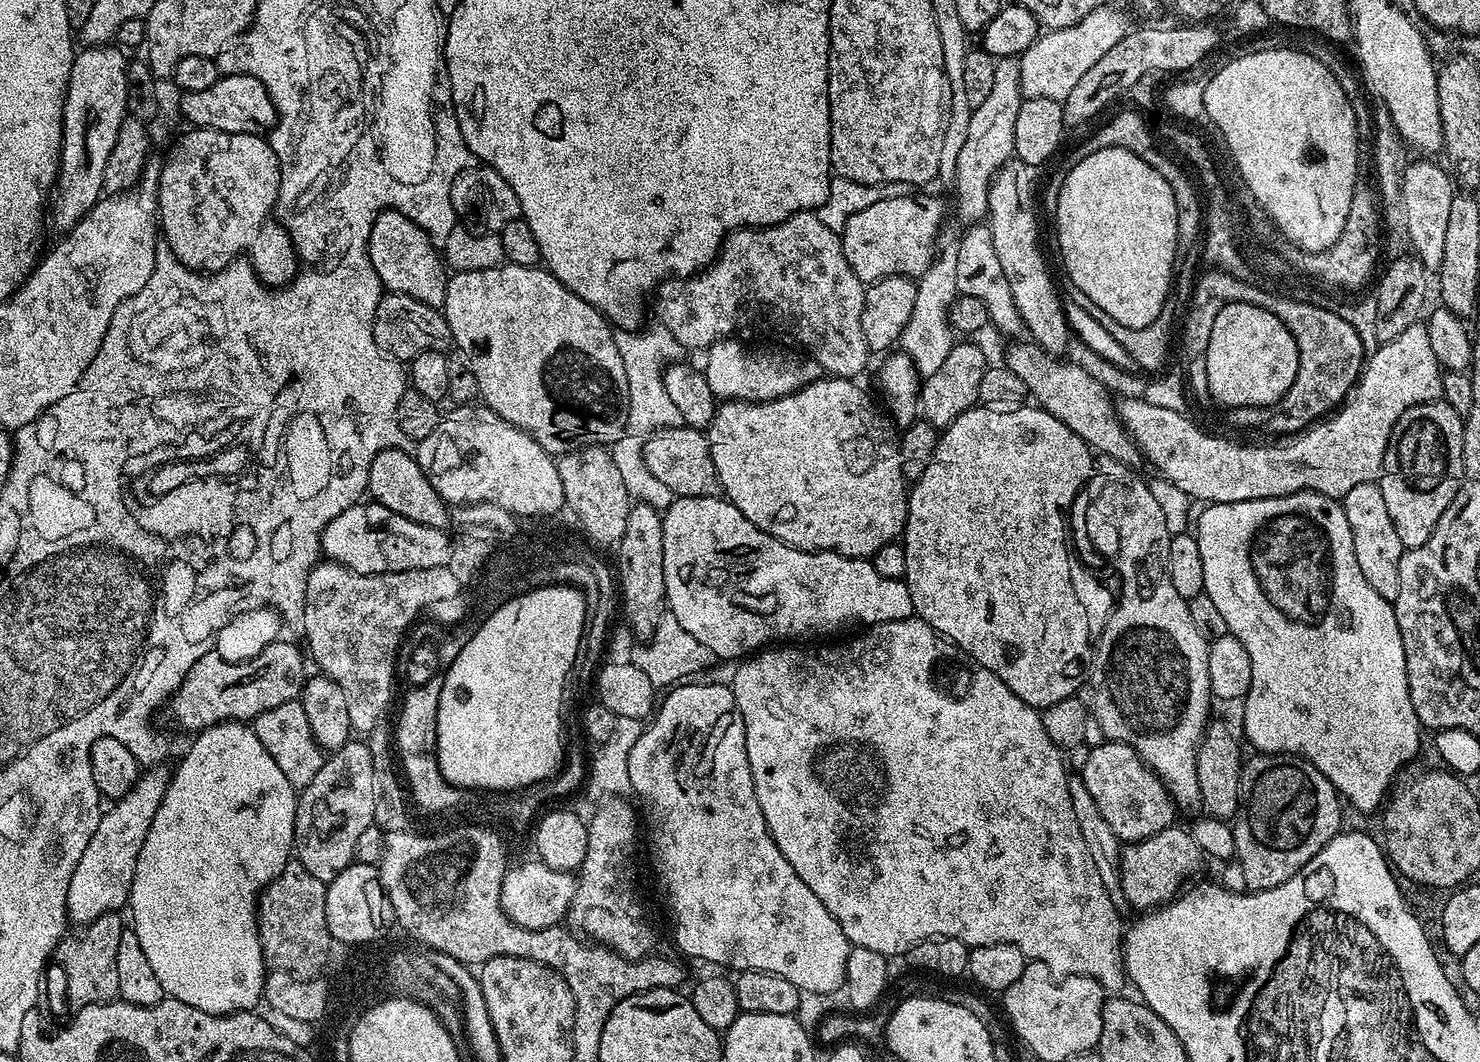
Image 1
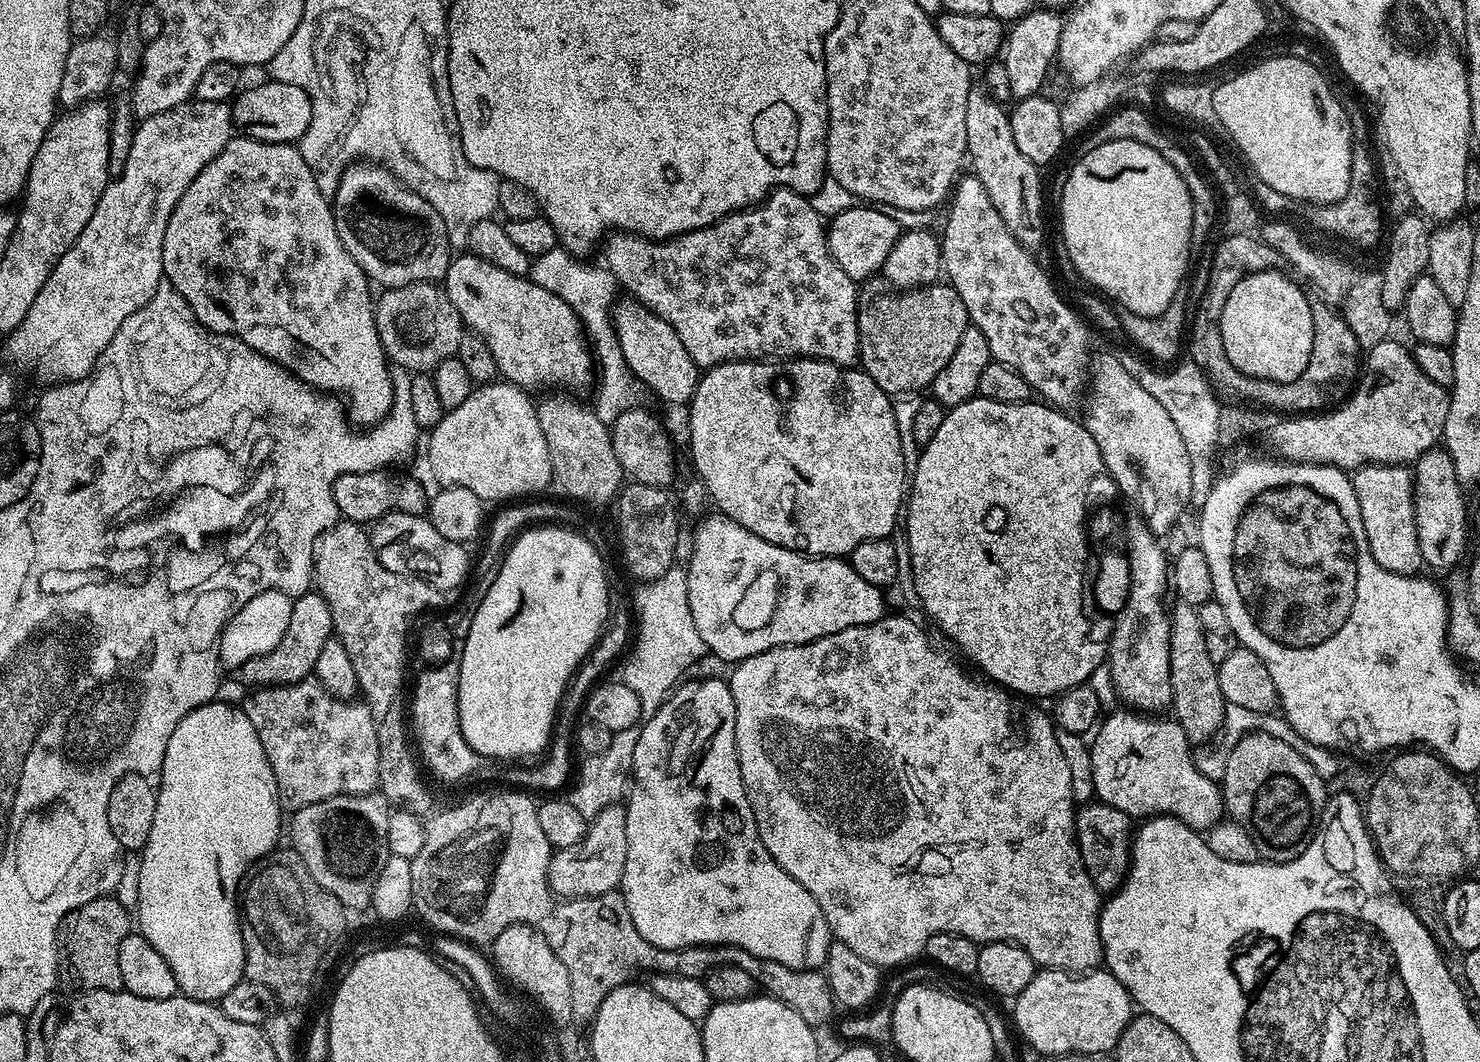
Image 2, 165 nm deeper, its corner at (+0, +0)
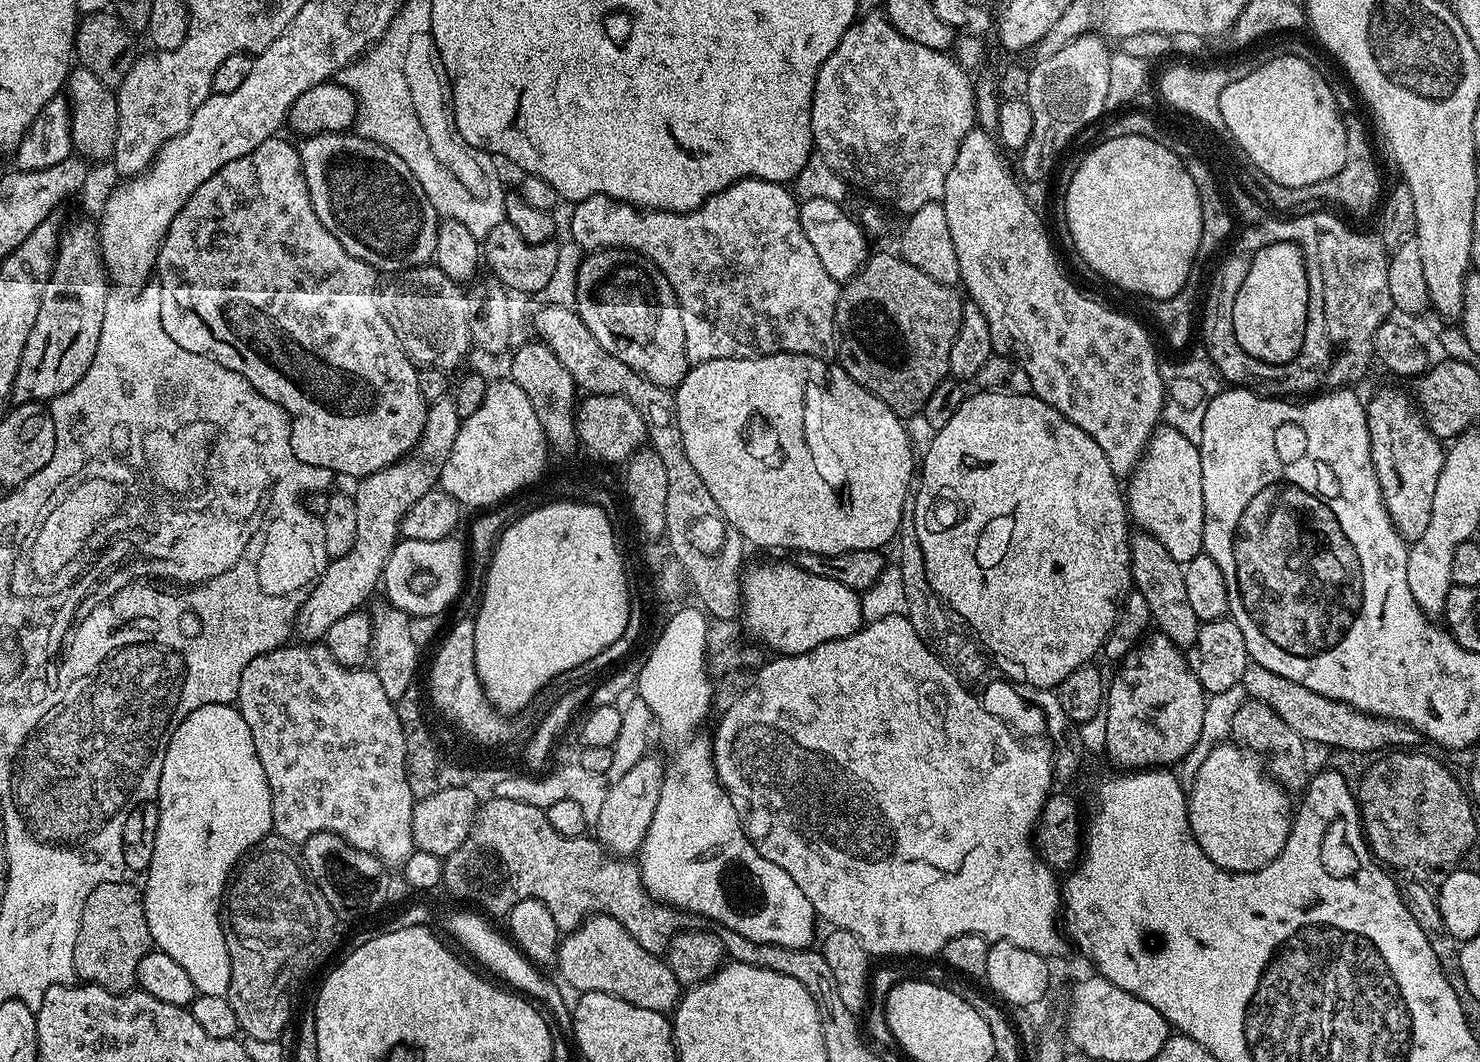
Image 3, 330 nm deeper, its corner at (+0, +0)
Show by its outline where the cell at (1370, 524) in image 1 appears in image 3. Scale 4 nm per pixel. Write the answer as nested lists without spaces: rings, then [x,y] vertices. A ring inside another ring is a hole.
[[[1384,388],[1373,394],[1372,401],[1367,401],[1366,411],[1372,465],[1388,517],[1405,542],[1422,538],[1430,523],[1430,509],[1434,507],[1434,489],[1438,486],[1438,474],[1442,474],[1445,445],[1430,431],[1409,393],[1407,396]]]

